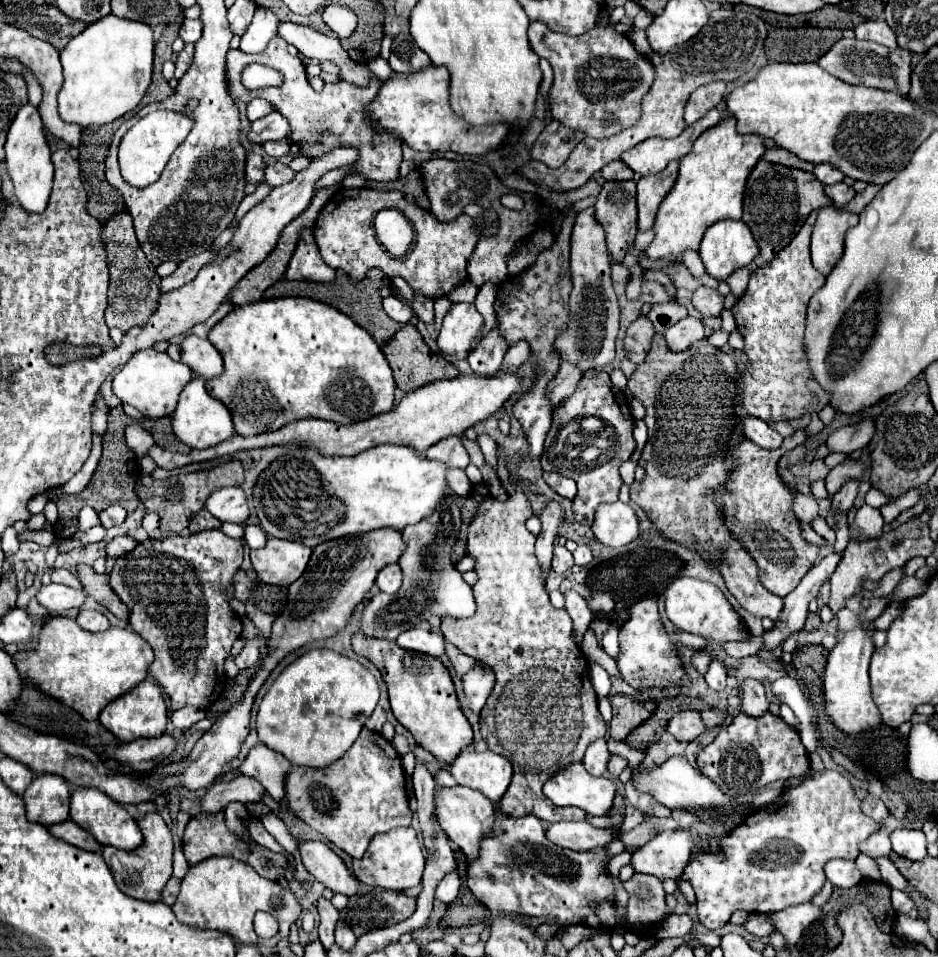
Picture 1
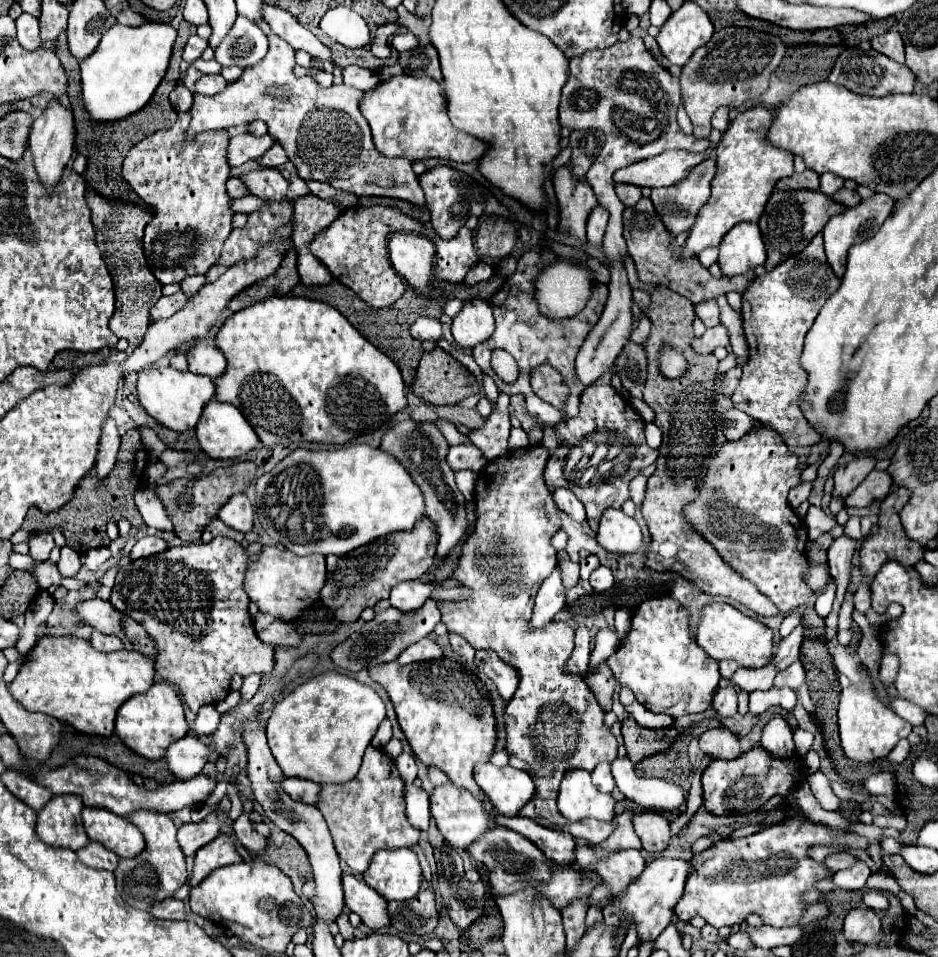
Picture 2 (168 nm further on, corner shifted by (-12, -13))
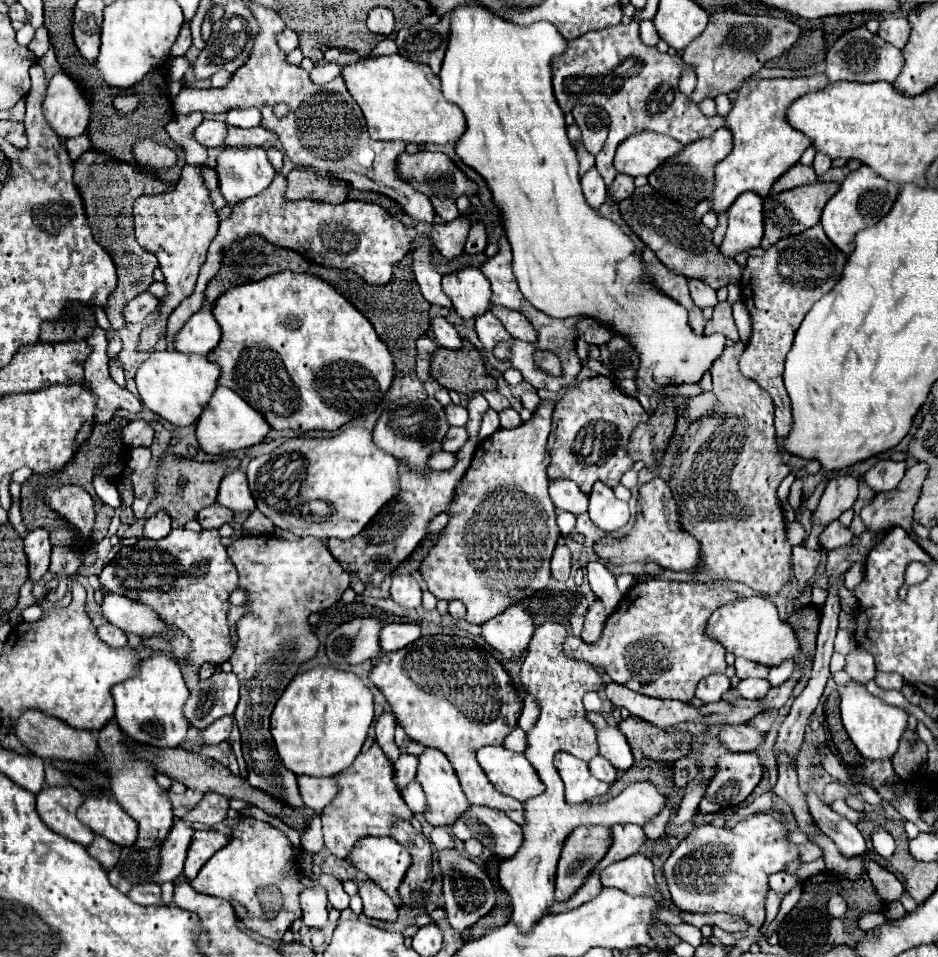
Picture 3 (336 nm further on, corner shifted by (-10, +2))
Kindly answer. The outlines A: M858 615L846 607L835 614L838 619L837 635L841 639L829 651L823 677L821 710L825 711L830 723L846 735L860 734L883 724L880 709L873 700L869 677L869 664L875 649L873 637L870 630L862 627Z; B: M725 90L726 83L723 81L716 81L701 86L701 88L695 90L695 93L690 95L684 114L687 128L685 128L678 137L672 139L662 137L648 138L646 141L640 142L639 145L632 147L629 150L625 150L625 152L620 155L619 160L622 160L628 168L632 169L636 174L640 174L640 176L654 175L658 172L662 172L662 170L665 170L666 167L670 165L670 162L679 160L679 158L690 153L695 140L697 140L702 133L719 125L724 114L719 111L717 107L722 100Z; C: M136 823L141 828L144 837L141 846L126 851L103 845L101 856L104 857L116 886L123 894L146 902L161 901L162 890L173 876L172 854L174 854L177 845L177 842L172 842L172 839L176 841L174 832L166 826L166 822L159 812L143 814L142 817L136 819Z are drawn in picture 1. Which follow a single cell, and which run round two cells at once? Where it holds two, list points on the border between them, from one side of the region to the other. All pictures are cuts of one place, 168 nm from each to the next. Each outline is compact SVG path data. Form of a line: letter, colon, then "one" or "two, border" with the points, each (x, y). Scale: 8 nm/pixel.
A: one
B: two, border (716, 107), (712, 107), (698, 119), (687, 125)
C: one

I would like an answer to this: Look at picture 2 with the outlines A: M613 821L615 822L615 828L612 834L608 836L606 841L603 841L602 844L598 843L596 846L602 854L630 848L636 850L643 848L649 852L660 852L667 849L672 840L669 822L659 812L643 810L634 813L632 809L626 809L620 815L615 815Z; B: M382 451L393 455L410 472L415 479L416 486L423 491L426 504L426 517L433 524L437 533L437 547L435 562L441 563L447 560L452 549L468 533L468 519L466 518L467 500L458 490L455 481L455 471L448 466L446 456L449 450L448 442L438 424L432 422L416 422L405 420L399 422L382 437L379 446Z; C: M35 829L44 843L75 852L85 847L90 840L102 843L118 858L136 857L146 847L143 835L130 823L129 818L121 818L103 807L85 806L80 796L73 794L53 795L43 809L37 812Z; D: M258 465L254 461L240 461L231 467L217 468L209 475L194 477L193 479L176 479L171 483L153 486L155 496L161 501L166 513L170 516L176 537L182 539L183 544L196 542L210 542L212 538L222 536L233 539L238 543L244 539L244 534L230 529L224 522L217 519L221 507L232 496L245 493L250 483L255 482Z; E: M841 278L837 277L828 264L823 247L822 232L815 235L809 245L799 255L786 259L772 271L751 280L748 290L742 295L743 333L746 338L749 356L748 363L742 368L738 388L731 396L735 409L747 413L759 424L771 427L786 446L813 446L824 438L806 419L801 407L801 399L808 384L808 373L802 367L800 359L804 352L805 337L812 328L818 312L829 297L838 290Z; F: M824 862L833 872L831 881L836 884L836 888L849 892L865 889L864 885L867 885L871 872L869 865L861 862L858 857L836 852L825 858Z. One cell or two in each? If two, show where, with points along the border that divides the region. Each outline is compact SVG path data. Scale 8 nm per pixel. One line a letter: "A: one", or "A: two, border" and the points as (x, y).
A: two, border (635, 813), (632, 817), (632, 825), (642, 847)
B: one
C: two, border (85, 806), (81, 809), (81, 821), (85, 833), (91, 839)
D: two, border (216, 518), (202, 531), (201, 541)
E: one
F: two, border (860, 862), (857, 861), (849, 867), (833, 872)

